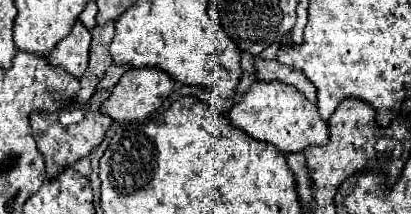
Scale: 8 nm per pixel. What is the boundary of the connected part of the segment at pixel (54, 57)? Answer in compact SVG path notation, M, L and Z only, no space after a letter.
M76 20L70 34L66 38L62 38L62 42L56 44L46 58L52 64L64 66L76 78L82 78L84 70L88 68L90 40L92 40L90 30L80 20Z

